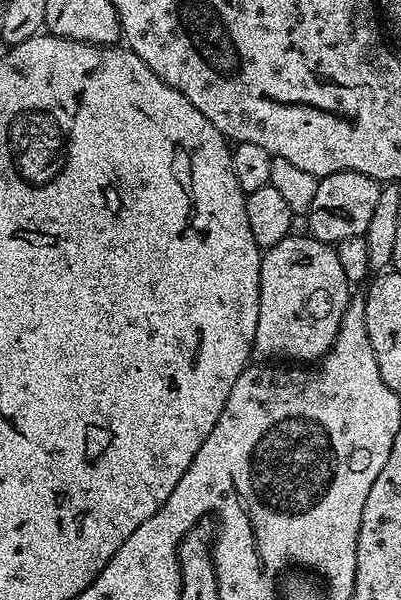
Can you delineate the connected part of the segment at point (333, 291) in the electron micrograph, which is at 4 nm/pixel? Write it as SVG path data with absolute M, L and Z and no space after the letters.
M291 233L279 245L268 248L261 256L259 269L259 325L255 325L252 358L257 361L296 361L309 365L320 360L333 347L351 298L347 273L339 266L339 257L330 244L308 233Z

